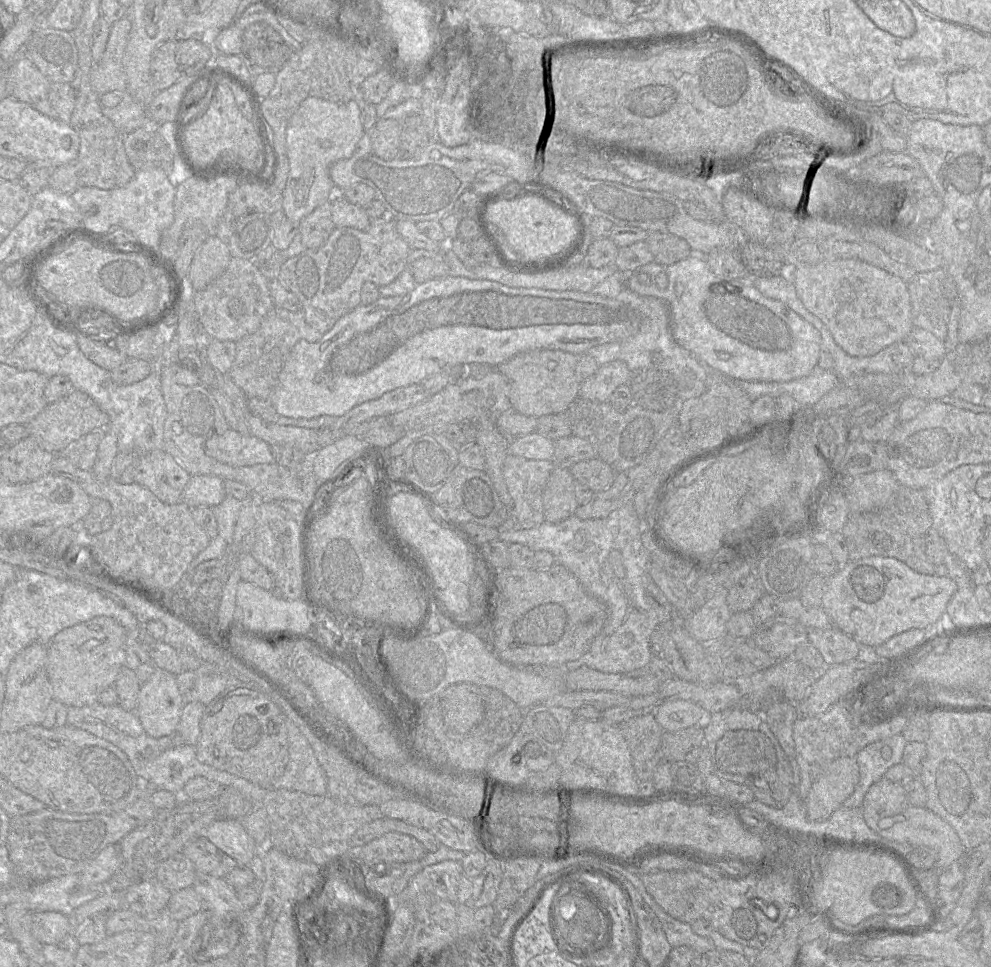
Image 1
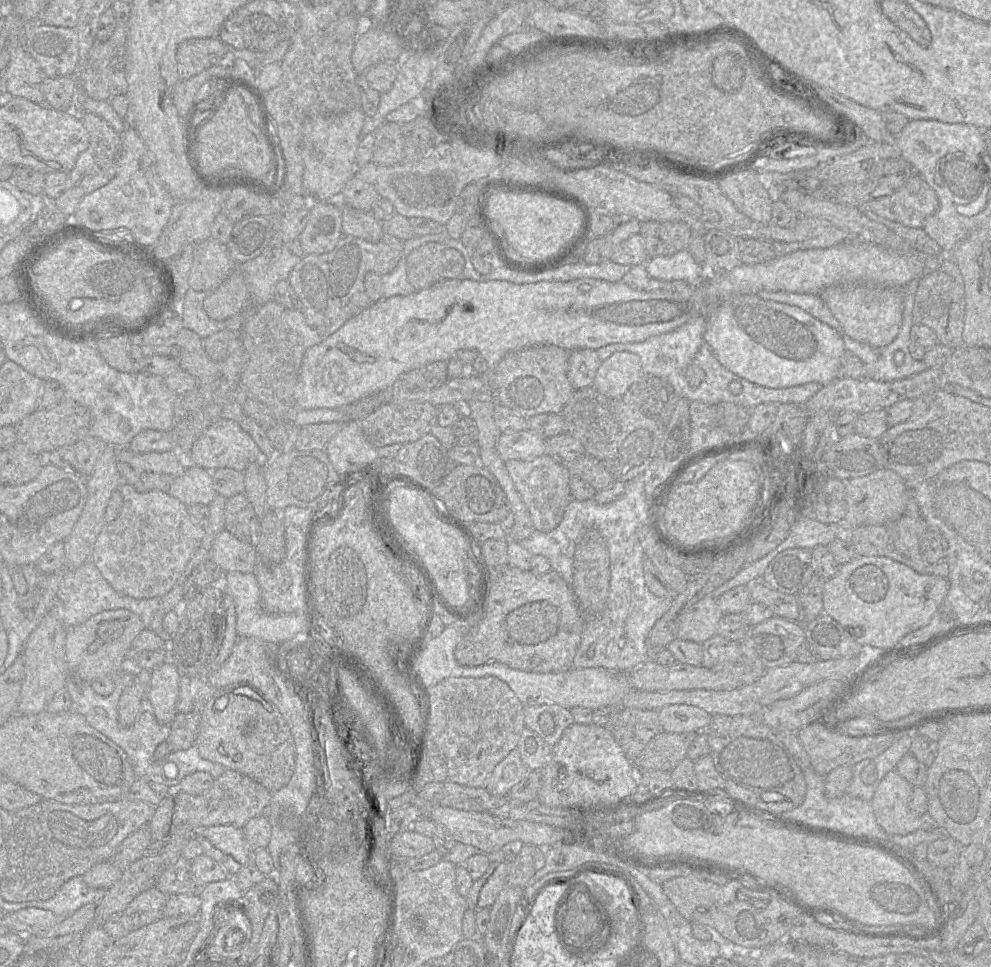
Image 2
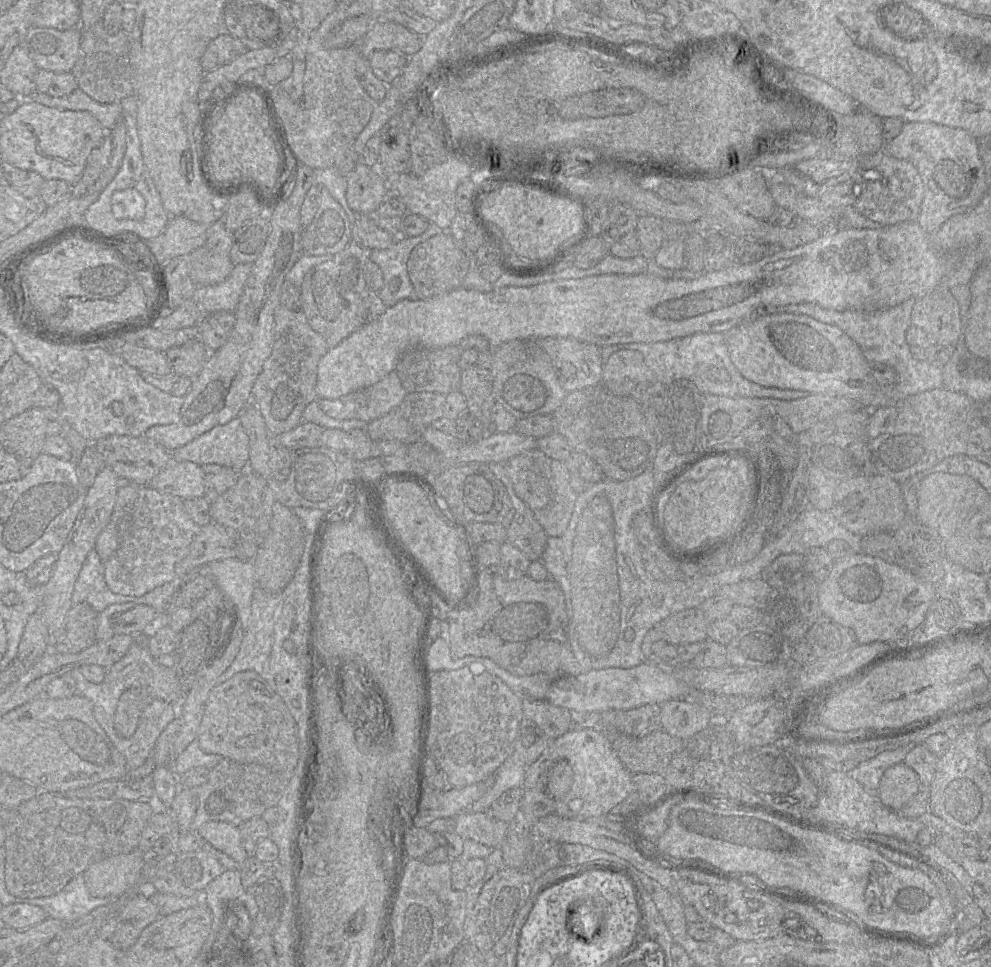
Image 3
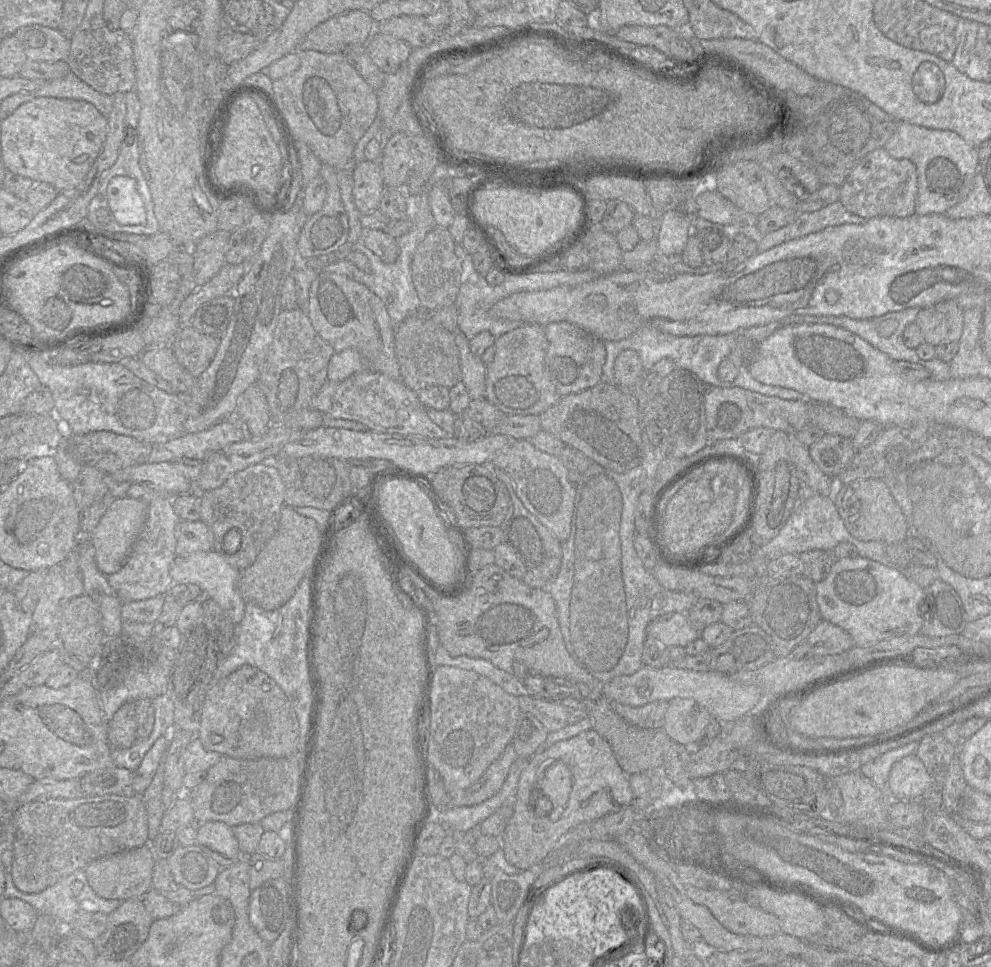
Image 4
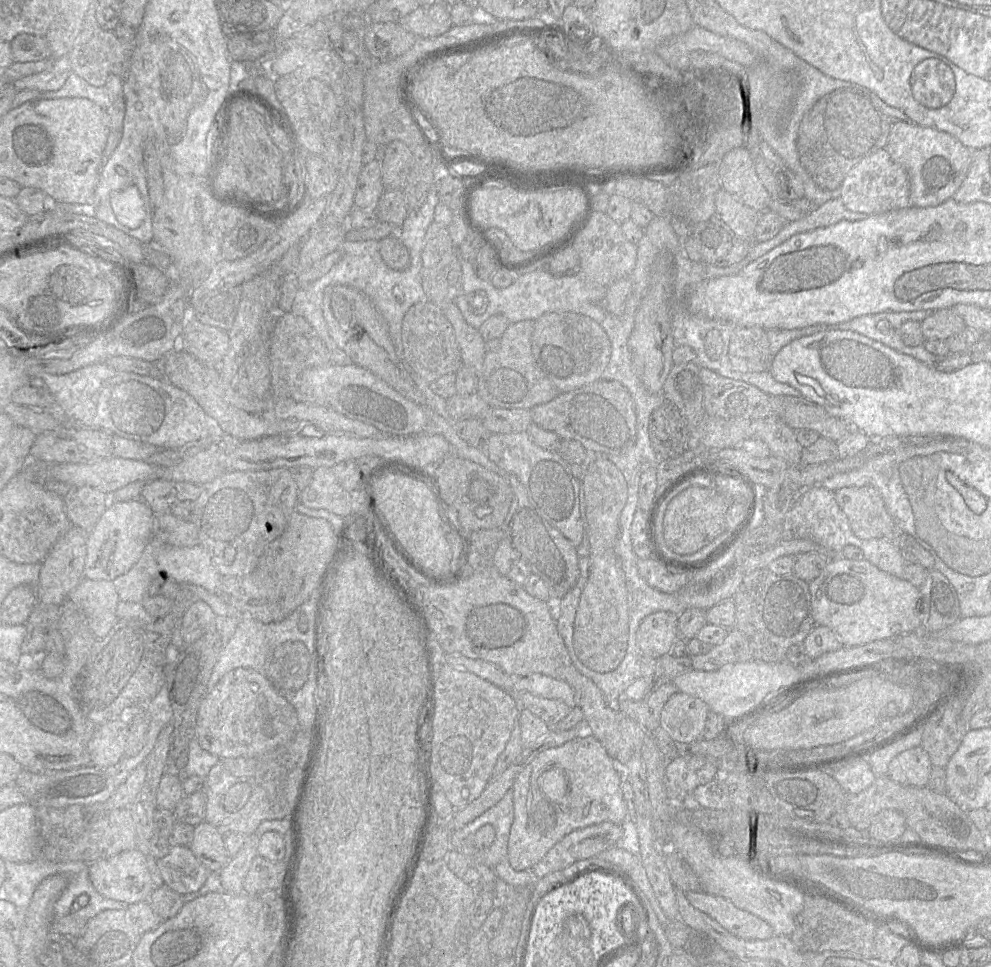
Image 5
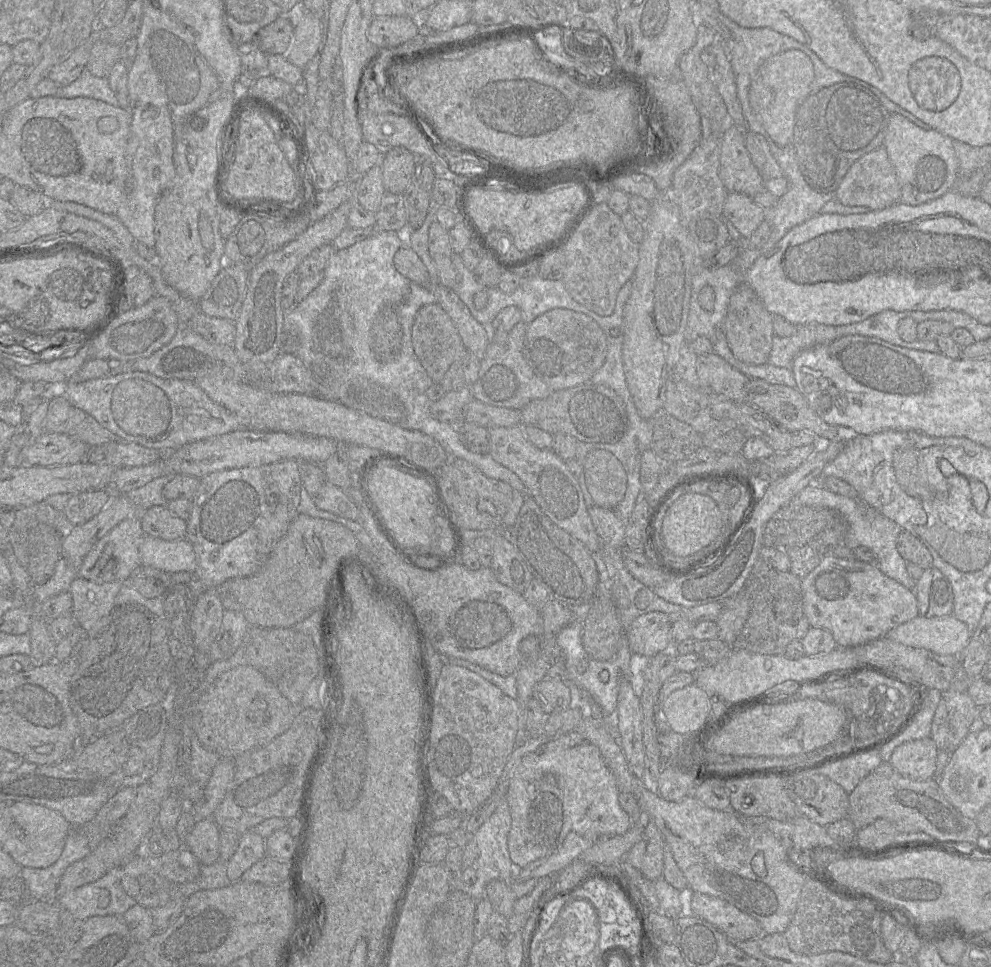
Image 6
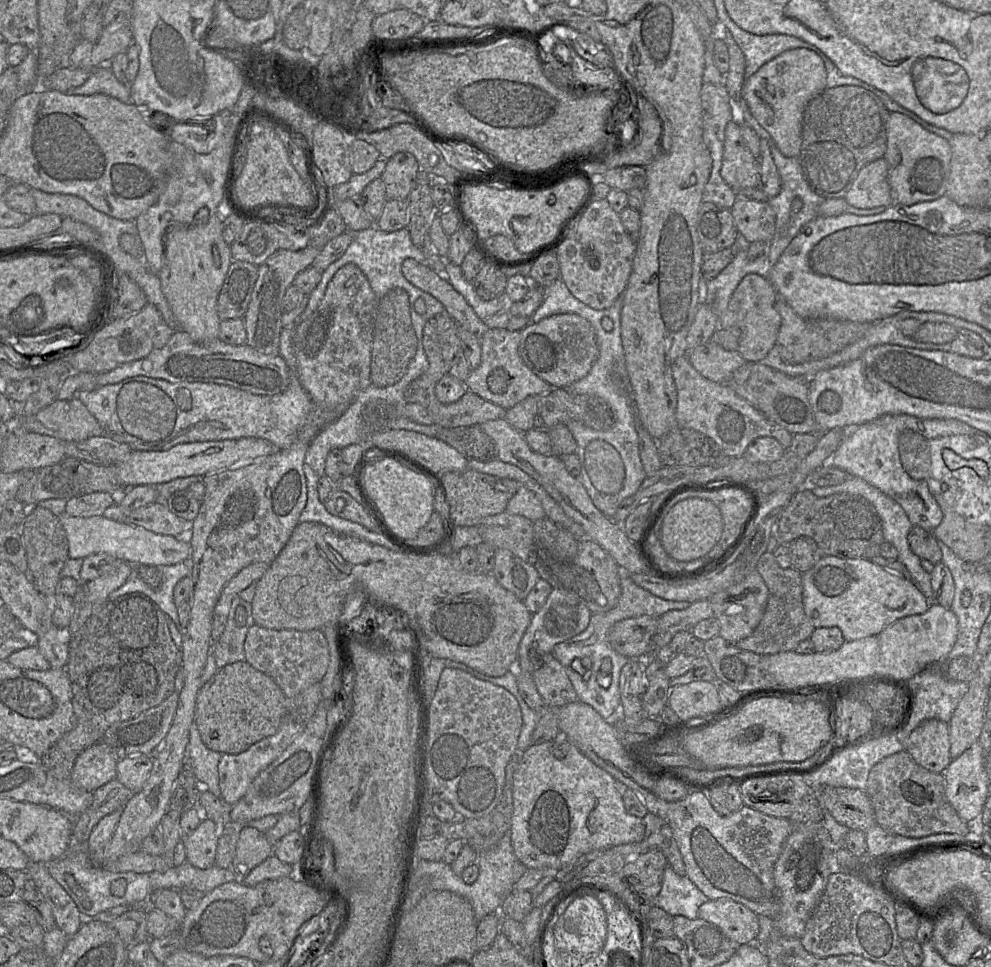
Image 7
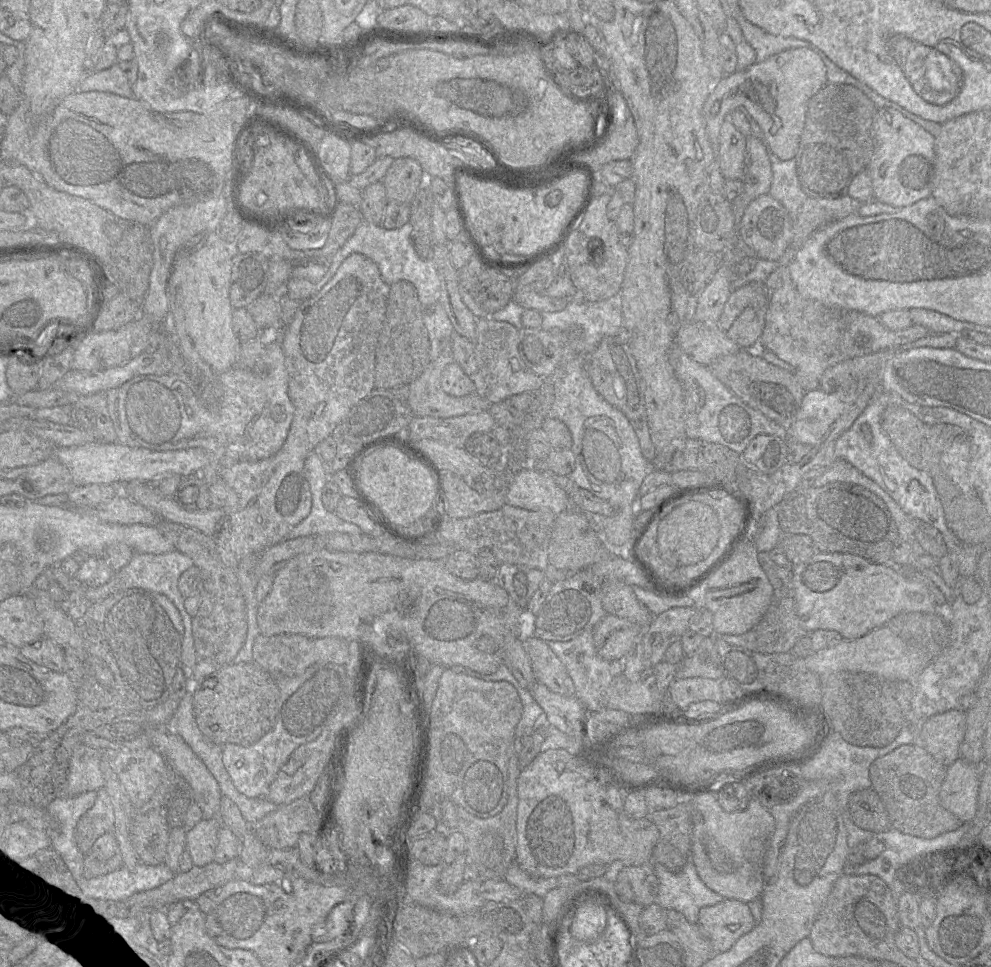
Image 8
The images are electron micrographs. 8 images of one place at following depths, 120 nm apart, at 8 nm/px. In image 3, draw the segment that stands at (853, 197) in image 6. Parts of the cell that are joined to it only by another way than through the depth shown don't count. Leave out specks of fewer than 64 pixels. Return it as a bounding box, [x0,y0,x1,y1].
[853,151,924,225]

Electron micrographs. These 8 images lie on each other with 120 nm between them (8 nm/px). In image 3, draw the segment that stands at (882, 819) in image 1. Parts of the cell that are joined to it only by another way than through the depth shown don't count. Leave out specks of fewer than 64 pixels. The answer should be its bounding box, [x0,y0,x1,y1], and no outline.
[877,762,921,812]

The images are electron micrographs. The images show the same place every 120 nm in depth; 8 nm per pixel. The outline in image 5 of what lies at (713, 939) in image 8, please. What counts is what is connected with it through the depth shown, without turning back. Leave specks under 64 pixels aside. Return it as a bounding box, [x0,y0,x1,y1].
[685,891,774,940]

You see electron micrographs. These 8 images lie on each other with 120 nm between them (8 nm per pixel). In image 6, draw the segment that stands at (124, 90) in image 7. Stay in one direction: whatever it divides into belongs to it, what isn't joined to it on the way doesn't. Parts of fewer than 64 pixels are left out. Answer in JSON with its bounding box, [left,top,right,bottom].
[56,68,118,107]

